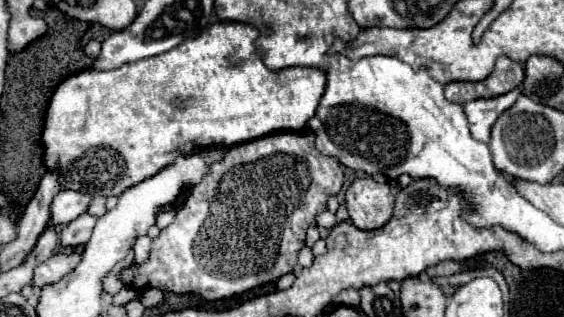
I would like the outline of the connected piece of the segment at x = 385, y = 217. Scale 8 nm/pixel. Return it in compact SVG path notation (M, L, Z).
M370 177L356 179L346 191L346 209L352 225L362 231L384 227L392 217L394 199L388 183L378 183Z

